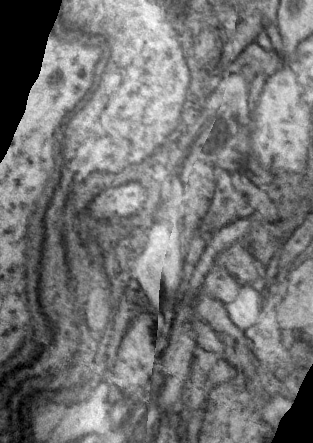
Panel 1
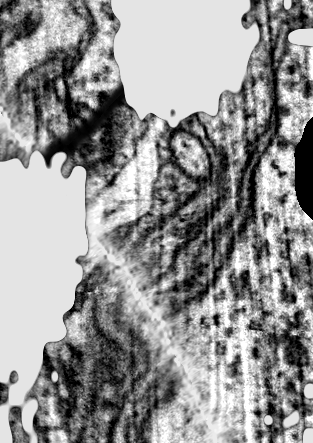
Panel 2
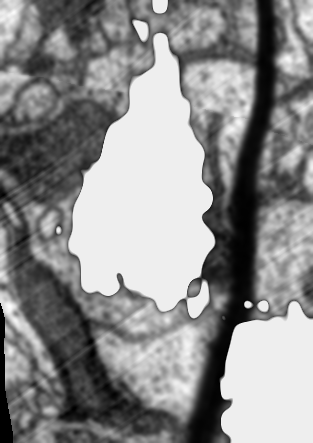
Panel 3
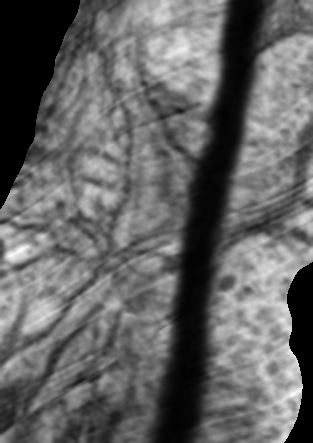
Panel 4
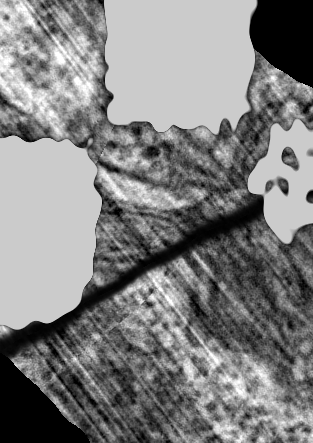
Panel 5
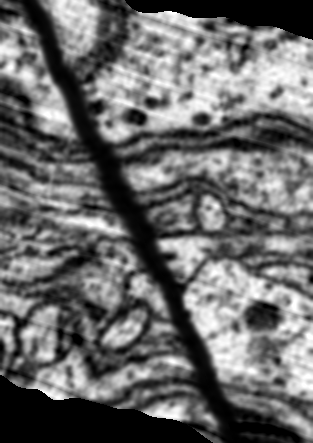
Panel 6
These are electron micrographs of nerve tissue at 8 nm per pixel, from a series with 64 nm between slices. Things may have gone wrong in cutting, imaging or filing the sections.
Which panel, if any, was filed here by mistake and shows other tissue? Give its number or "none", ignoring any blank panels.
3

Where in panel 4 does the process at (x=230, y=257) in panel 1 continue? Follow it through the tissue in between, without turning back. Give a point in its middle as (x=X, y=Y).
(x=101, y=170)

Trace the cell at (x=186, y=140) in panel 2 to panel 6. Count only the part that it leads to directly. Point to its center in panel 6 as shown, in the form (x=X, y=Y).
(x=213, y=220)

